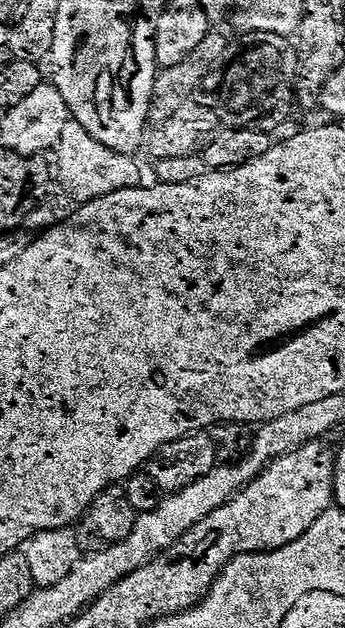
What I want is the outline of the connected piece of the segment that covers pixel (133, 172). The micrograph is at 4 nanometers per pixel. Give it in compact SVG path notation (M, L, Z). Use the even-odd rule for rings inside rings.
M75 120L68 121L60 142L54 147L54 170L60 173L60 182L77 198L77 203L92 202L95 198L110 196L119 190L133 190L145 185L144 170L130 154L119 154L102 144Z

